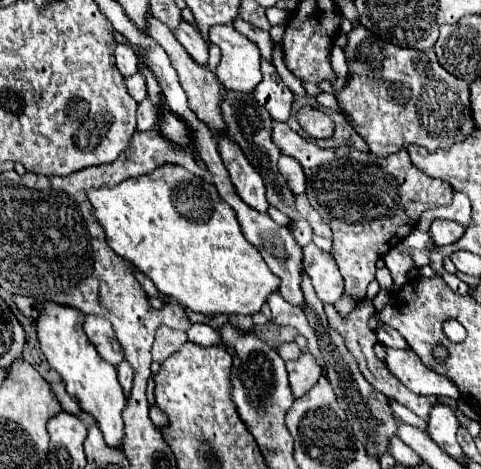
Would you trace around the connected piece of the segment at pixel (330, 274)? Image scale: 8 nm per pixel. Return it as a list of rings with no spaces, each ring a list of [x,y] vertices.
[[[309,243],[303,247],[303,267],[323,303],[335,303],[343,295],[343,277],[331,253],[325,253],[315,243]]]

